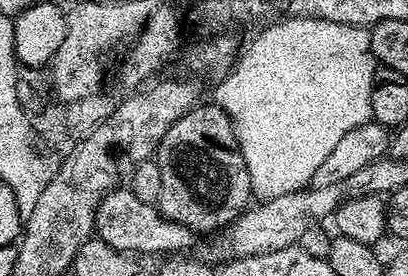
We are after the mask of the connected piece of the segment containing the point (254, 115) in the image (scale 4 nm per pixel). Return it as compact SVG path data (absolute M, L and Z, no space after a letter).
M284 17L284 22L275 22L267 26L247 46L243 55L238 55L237 61L230 67L229 72L224 73L221 81L214 87L214 105L220 106L231 117L231 126L235 129L235 139L239 141L239 151L249 168L251 177L251 192L256 199L266 200L292 194L304 189L314 179L317 168L329 157L329 152L337 148L341 136L358 126L372 121L371 116L371 88L377 80L377 63L371 57L371 31L361 26L349 24L333 24L329 20L320 18L293 18Z

